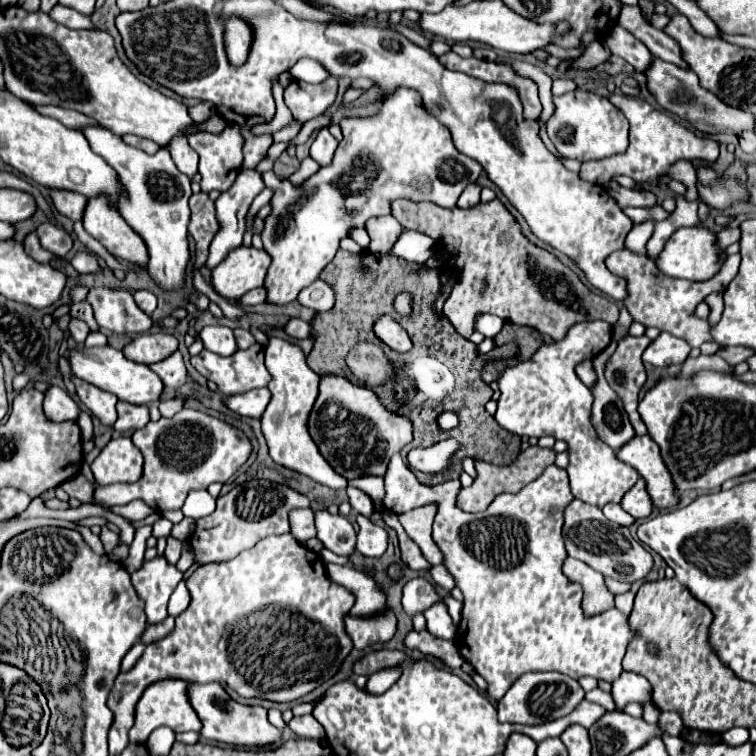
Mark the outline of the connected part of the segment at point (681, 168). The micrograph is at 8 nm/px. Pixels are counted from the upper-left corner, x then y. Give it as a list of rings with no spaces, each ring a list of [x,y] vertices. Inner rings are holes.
[[[688,161],[676,163],[672,167],[672,171],[670,171],[670,177],[676,179],[676,181],[682,181],[688,187],[688,191],[686,191],[686,199],[688,201],[698,197],[698,193],[696,193],[696,173],[692,173],[692,165]]]

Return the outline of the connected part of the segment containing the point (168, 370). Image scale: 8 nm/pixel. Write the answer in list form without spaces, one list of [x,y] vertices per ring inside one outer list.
[[[176,351],[160,363],[150,365],[150,369],[162,379],[162,383],[170,389],[178,389],[186,383],[186,365],[182,361],[182,353]]]

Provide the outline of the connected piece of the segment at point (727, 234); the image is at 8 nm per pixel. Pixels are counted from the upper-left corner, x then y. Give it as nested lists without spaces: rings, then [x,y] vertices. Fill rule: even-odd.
[[[726,227],[718,233],[718,243],[724,243],[724,249],[732,243],[738,243],[740,241],[740,227]]]

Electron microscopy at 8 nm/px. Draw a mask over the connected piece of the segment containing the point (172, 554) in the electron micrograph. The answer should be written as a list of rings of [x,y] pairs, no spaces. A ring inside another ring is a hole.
[[[169,536],[166,539],[165,558],[168,563],[176,565],[181,556],[182,543],[176,538]]]

